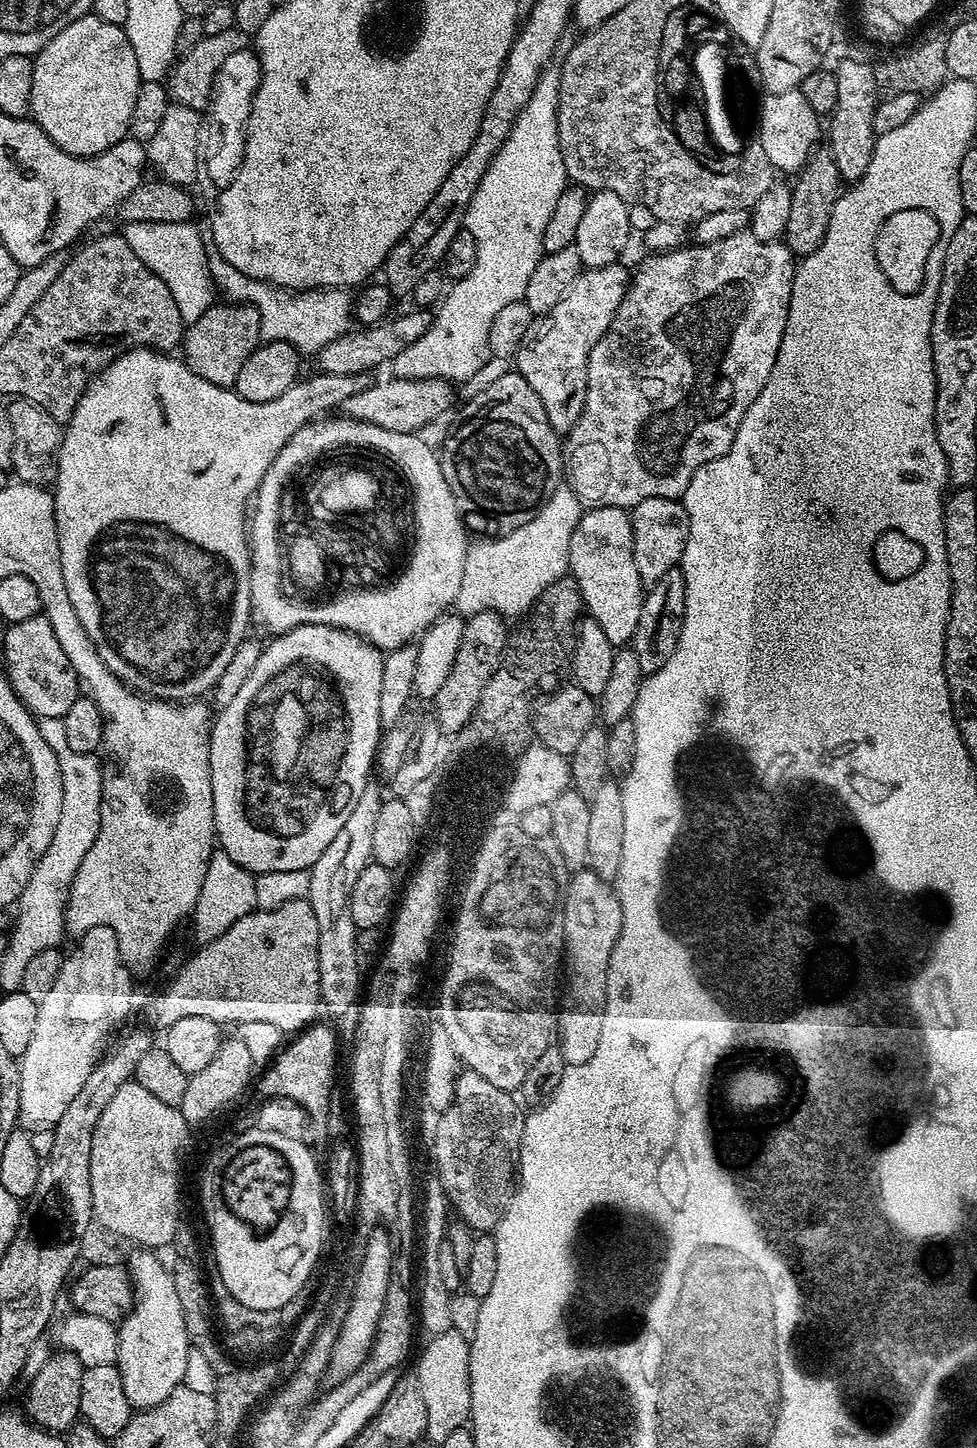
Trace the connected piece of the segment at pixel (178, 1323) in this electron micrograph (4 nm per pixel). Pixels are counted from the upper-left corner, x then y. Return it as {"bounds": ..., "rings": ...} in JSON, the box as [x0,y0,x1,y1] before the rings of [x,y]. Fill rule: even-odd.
{"bounds":[115,1255,190,1410],"rings":[[[159,1255],[152,1260],[152,1294],[132,1294],[133,1306],[128,1317],[118,1325],[118,1354],[115,1365],[122,1374],[122,1390],[126,1390],[126,1398],[133,1409],[143,1410],[160,1404],[175,1388],[185,1383],[184,1375],[188,1372],[188,1352],[190,1341],[186,1330],[186,1318],[182,1314],[182,1302],[178,1302],[178,1290],[174,1290],[174,1278]]]}

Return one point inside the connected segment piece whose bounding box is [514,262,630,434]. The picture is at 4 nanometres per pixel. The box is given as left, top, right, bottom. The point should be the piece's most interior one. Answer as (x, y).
(553, 356)

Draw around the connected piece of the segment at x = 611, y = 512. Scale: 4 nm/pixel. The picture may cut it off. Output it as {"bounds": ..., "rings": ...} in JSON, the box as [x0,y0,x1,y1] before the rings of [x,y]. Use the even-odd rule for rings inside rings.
{"bounds":[568,507,646,646],"rings":[[[589,507],[570,538],[568,572],[579,589],[583,607],[586,612],[588,610],[587,615],[602,626],[602,631],[613,646],[627,645],[634,630],[638,630],[638,618],[642,618],[642,602],[646,595],[646,585],[638,578],[638,566],[634,566],[631,515],[622,508]]]}

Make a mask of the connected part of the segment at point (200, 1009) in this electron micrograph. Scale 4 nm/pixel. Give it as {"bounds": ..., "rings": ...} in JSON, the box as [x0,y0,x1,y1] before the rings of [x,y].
{"bounds":[147,899,322,1034],"rings":[[[307,899],[286,902],[286,906],[278,906],[278,910],[266,910],[261,912],[253,910],[247,912],[226,934],[214,938],[209,944],[200,944],[197,952],[181,966],[176,977],[169,982],[168,986],[162,991],[152,995],[148,1000],[148,1021],[147,1027],[153,1031],[166,1032],[170,1026],[174,1026],[181,1018],[208,1018],[221,1026],[227,1026],[228,1023],[234,1022],[233,1025],[240,1025],[246,1022],[267,1022],[272,1026],[277,1026],[282,1034],[294,1034],[312,1024],[317,1019],[318,1008],[322,1006],[320,999],[320,975],[318,974],[318,918],[314,916],[314,910],[308,904]]]}

